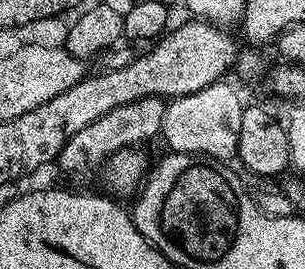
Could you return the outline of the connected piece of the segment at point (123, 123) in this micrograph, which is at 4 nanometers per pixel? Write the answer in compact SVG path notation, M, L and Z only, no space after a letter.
M145 98L136 100L132 104L124 104L120 108L112 108L100 120L88 124L88 128L80 128L56 159L56 166L59 166L70 178L86 178L94 169L105 167L107 161L116 152L141 147L141 142L146 142L149 138L158 138L162 133L164 124L164 112L166 102L160 98Z

